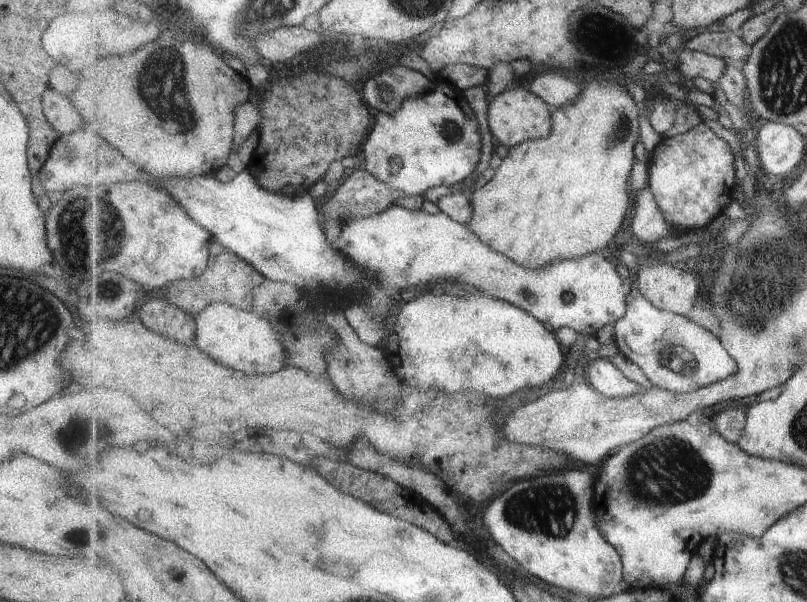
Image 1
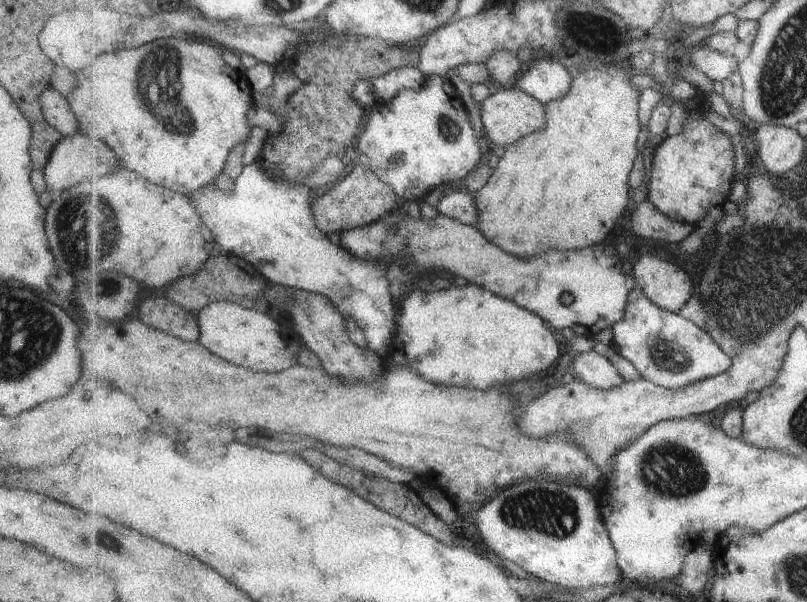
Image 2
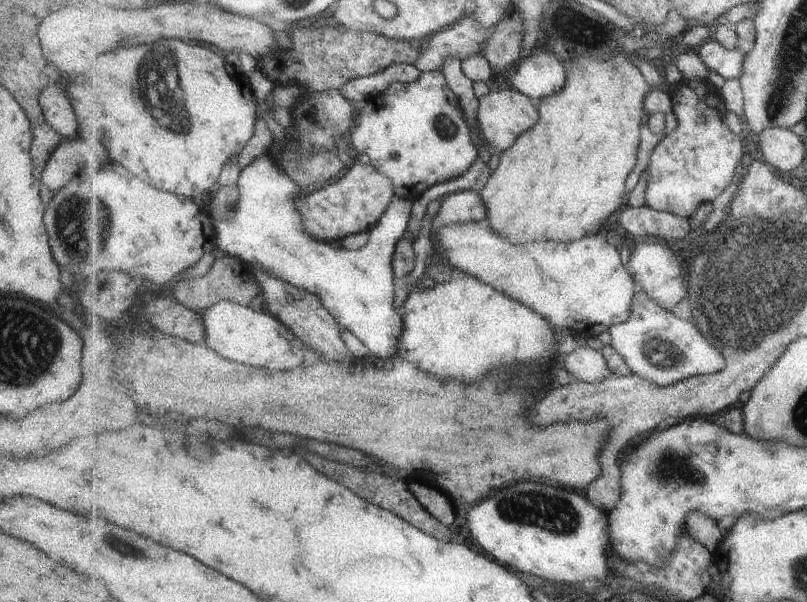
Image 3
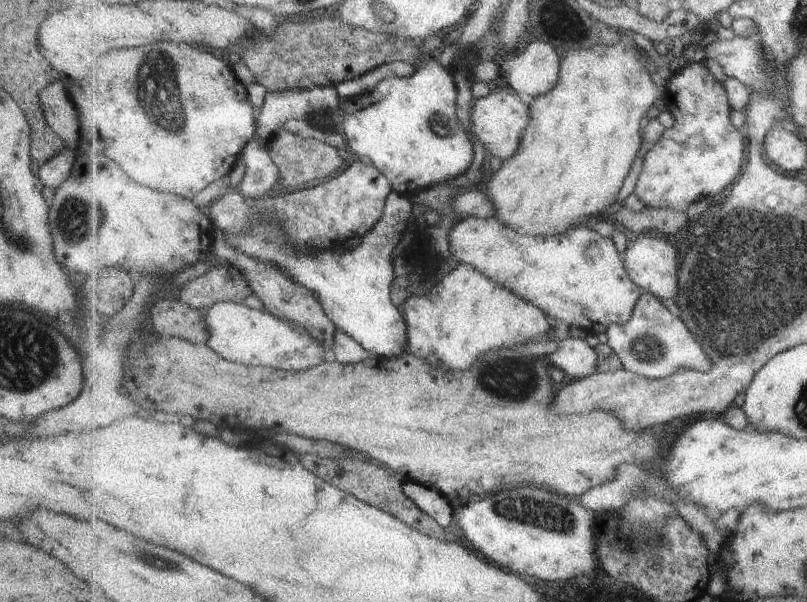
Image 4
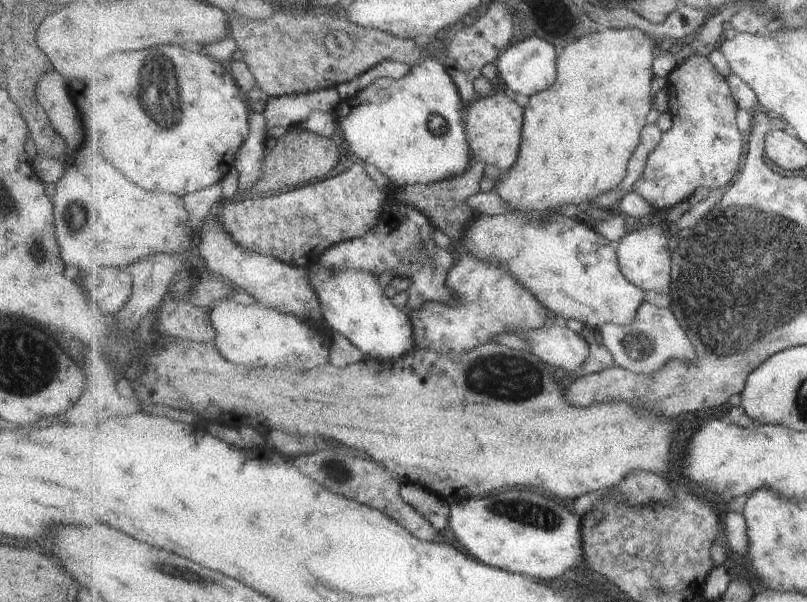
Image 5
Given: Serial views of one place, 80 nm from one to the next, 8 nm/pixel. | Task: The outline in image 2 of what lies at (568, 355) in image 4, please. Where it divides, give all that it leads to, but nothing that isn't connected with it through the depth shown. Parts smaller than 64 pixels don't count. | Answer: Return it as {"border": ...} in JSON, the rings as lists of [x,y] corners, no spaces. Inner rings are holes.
{"border":[[[592,350],[577,354],[573,369],[577,372],[577,378],[586,380],[593,389],[610,391],[626,383],[624,376],[606,356]]]}

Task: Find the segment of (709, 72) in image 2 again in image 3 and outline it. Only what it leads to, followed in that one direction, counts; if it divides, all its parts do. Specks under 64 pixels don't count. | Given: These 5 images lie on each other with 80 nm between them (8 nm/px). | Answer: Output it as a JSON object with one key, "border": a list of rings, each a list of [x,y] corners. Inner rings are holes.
{"border":[[[707,39],[698,50],[701,60],[725,80],[739,79],[746,60],[740,49],[729,50],[713,39]]]}

